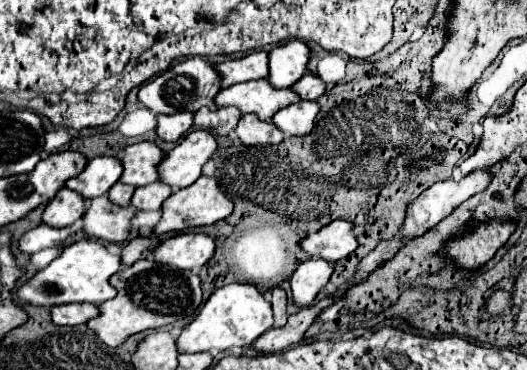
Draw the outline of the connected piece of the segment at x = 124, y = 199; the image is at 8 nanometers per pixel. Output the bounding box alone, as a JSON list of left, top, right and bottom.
[109,182,135,206]

